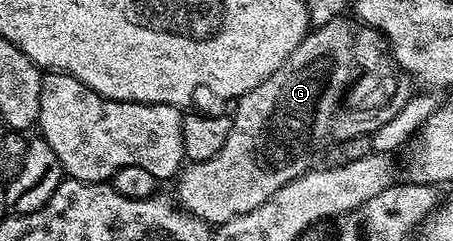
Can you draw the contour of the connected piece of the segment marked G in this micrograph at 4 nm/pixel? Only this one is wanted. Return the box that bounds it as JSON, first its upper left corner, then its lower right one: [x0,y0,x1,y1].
[176,16,388,224]

